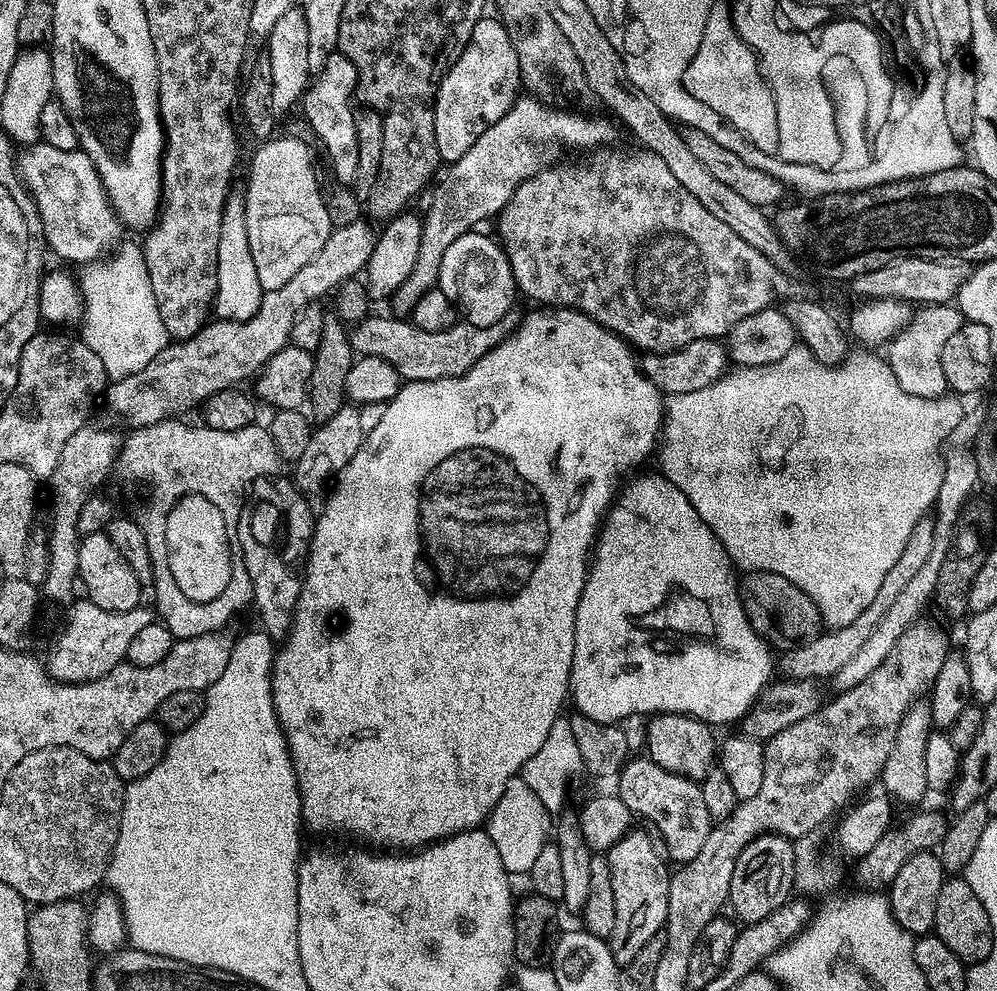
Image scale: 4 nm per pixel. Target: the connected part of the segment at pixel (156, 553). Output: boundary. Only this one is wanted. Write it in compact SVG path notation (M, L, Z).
M150 512L150 516L141 515L139 521L144 528L146 542L150 546L150 560L154 566L154 578L150 585L150 591L156 595L154 608L159 619L172 631L176 640L198 638L204 634L204 630L218 632L227 629L227 624L244 607L249 607L252 589L249 577L246 578L243 574L235 575L232 579L232 588L228 588L228 592L224 592L224 596L220 596L220 600L216 600L216 604L200 604L200 608L196 608L196 604L188 604L188 600L184 600L184 596L180 596L180 592L176 592L176 584L172 584L172 580L168 580L168 564L164 564L164 512Z

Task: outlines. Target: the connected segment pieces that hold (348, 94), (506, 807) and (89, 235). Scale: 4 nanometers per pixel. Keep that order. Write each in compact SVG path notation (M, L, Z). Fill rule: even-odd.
M339 50L326 58L326 66L311 77L302 97L302 109L310 127L316 131L318 139L328 151L332 172L344 186L355 185L358 174L358 130L354 122L354 93L356 92L356 71L354 62L343 56Z
M521 778L509 782L502 798L494 806L494 810L486 821L486 831L498 850L498 858L502 858L502 866L509 874L516 872L531 873L534 861L542 846L550 840L550 813L546 806L538 800L538 795L530 790L530 786Z
M43 142L27 145L21 152L20 179L36 204L51 255L91 262L111 253L121 239L122 225L88 155L79 150L58 150L58 146Z

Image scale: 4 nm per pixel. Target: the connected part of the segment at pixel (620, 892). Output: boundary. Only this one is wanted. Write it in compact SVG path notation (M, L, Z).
M633 830L627 832L607 853L610 866L610 883L614 885L614 934L610 934L608 945L617 965L623 966L662 931L668 913L668 877L665 857L654 850L649 833Z

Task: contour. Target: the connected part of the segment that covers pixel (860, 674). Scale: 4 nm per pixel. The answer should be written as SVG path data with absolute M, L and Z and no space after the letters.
M934 514L932 521L934 535L933 545L930 546L929 557L926 558L926 562L922 565L921 569L914 574L913 580L909 581L909 585L902 590L902 593L898 594L897 601L886 610L886 614L882 616L882 620L875 627L874 633L866 638L865 645L832 678L832 684L835 684L837 691L841 692L846 689L853 689L863 679L868 678L886 660L891 650L897 645L898 638L921 617L922 612L920 612L920 608L924 607L928 602L930 604L931 600L935 597L939 571L942 570L942 564L952 551L954 538L960 524L952 520L952 526L954 528L948 528L948 536L940 536L939 516Z

